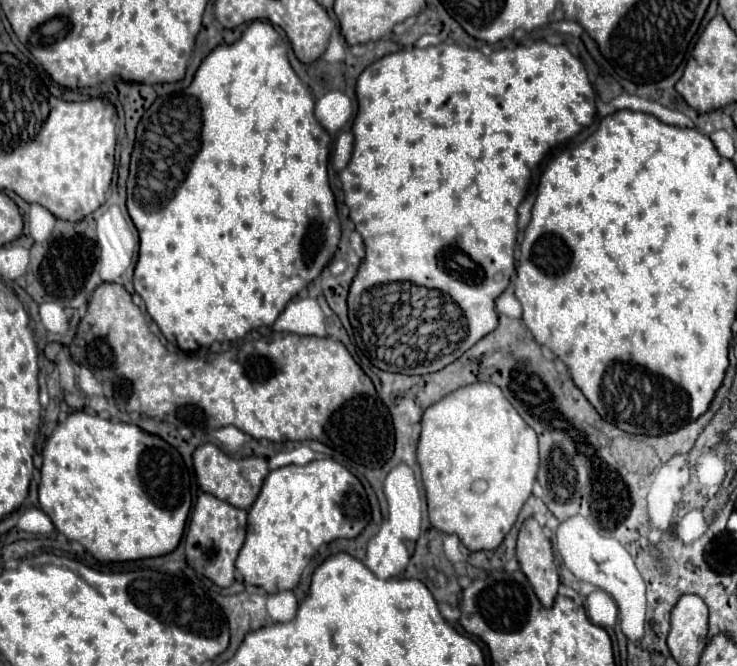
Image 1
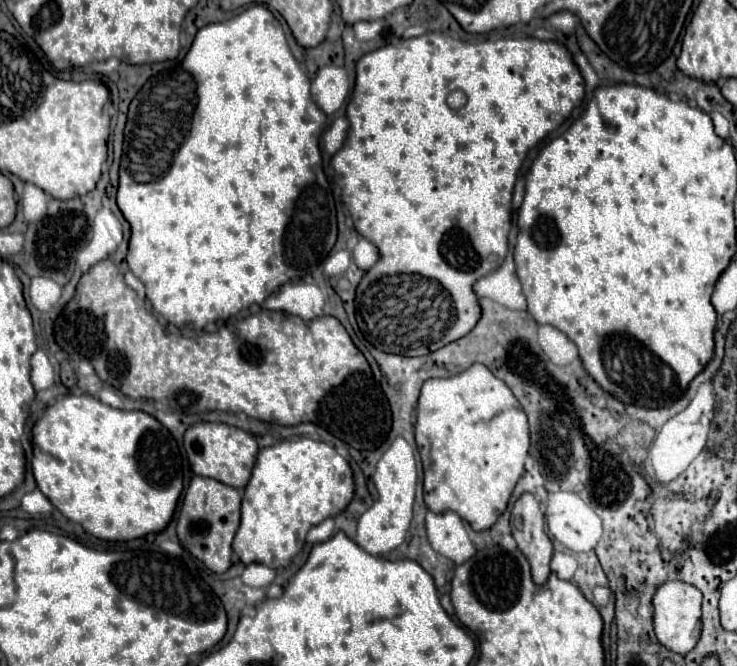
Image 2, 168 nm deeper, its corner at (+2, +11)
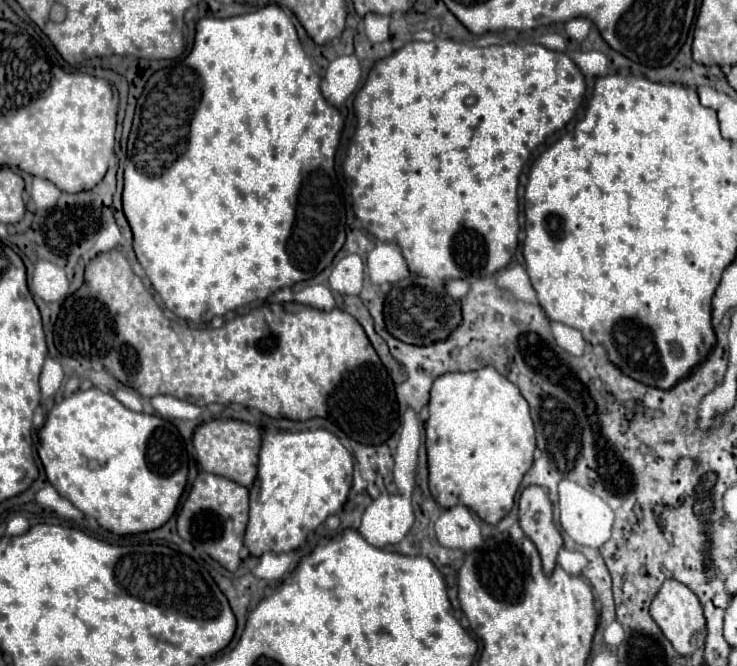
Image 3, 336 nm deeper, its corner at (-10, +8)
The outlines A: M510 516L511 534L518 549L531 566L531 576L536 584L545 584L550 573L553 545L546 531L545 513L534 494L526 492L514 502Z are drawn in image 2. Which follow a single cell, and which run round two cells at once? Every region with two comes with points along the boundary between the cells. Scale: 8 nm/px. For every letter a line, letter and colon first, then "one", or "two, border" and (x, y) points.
A: one

